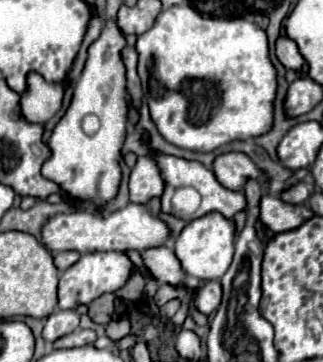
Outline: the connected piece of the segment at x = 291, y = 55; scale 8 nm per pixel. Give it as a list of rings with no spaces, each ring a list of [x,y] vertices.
[[[286,36],[278,38],[278,42],[276,42],[276,54],[278,54],[280,62],[282,62],[286,68],[290,68],[290,70],[300,70],[300,68],[304,66],[304,62],[306,62],[306,60],[302,58],[296,42],[290,40],[290,38],[286,38]]]

